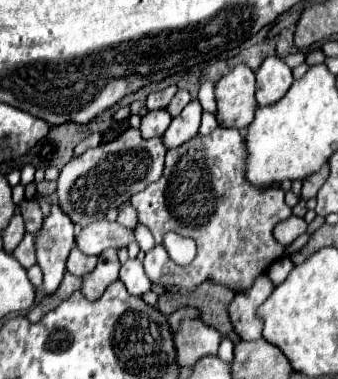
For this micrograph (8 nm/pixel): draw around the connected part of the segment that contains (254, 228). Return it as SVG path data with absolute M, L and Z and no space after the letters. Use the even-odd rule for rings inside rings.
M217 127L209 135L197 135L191 141L183 143L179 149L167 151L165 159L165 171L163 177L157 183L151 183L145 191L135 193L131 197L131 205L135 207L139 215L139 223L149 227L149 231L157 239L157 247L151 249L145 259L145 273L155 285L175 285L179 293L191 293L201 283L217 283L233 289L235 293L247 291L253 281L267 271L267 267L283 257L287 253L287 245L281 245L273 237L273 229L277 223L289 219L293 215L291 207L285 203L285 191L283 189L267 189L267 187L255 187L247 183L245 179L245 141L239 135L237 129L223 129ZM167 231L175 231L183 237L191 237L197 243L197 257L193 263L181 267L171 261L167 251L161 247L161 237Z

